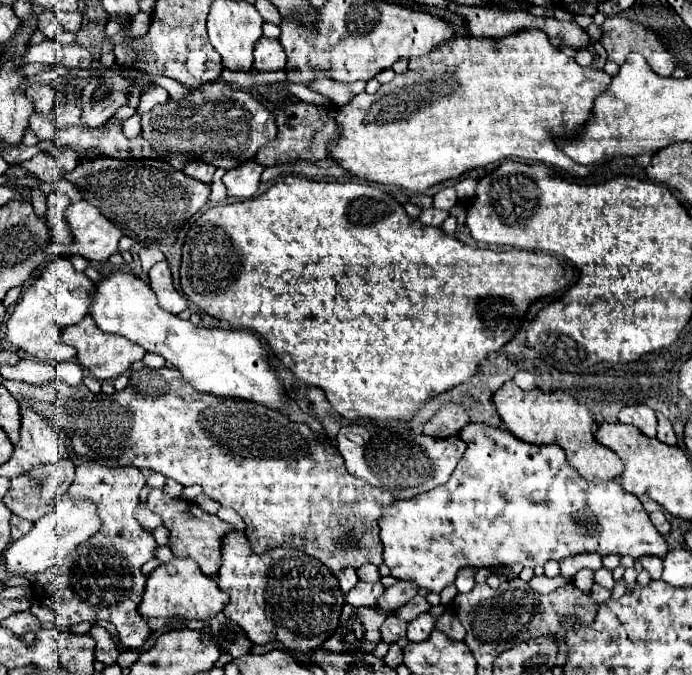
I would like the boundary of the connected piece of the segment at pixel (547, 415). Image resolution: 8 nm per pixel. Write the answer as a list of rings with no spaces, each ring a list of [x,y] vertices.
[[[506,382],[494,394],[496,410],[502,418],[506,430],[510,430],[516,438],[522,438],[530,444],[558,444],[566,450],[570,464],[578,470],[578,474],[592,482],[592,480],[614,480],[624,472],[624,462],[616,458],[612,450],[600,446],[594,440],[594,418],[590,416],[588,408],[578,404],[570,394],[558,400],[556,394],[544,394],[542,390],[522,390],[514,382]]]

